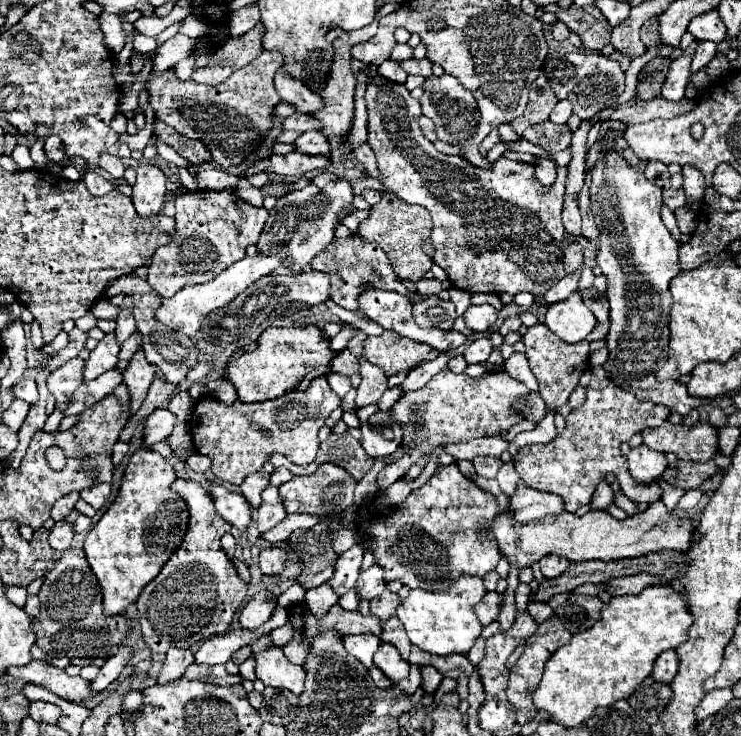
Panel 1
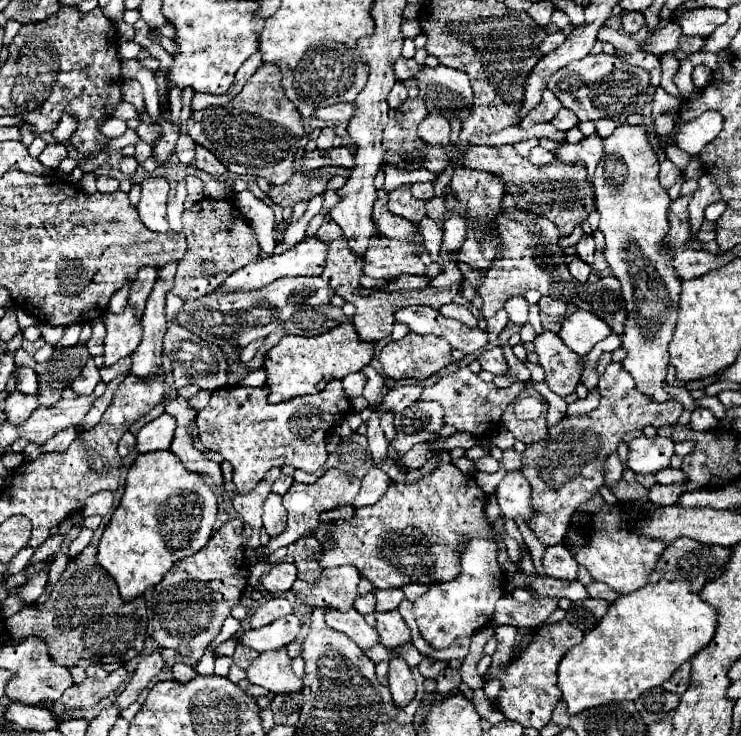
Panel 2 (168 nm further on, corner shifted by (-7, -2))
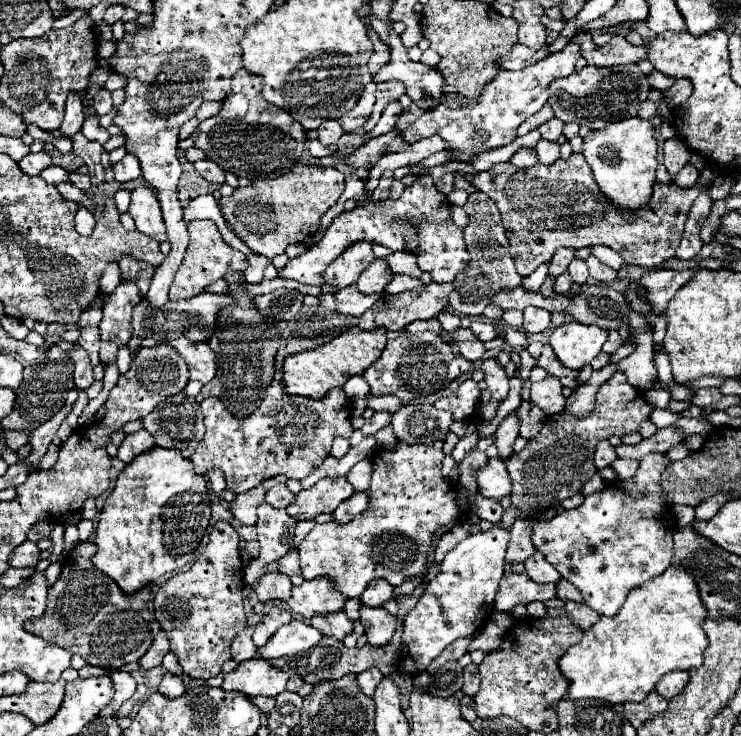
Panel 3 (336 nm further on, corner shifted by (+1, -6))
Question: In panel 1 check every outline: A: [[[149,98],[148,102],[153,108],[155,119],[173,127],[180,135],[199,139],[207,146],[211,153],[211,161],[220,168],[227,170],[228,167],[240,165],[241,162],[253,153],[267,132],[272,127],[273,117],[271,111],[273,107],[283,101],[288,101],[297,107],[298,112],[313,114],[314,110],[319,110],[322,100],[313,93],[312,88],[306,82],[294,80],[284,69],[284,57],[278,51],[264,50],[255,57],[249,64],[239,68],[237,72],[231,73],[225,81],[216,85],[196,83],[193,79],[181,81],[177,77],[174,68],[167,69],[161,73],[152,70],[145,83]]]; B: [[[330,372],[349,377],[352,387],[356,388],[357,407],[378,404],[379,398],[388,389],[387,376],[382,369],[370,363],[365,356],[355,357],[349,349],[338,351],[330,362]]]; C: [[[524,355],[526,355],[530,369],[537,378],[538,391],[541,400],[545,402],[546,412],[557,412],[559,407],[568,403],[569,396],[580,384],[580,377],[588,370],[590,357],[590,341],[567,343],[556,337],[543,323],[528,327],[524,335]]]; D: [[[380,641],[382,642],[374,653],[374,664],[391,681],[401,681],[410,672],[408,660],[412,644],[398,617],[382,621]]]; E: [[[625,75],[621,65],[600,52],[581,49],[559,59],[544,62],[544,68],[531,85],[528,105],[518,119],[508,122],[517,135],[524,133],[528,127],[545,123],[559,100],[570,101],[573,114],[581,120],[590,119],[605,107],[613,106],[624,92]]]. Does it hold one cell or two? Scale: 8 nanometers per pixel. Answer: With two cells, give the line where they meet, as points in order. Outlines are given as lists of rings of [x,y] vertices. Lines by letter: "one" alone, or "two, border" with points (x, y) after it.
A: two, border (283, 66), (274, 73), (272, 79), (273, 86), (281, 100)
B: two, border (358, 359), (360, 381), (356, 387)
C: one
D: two, border (382, 642), (392, 644), (400, 656), (407, 661)
E: two, border (543, 69), (548, 85), (559, 99)

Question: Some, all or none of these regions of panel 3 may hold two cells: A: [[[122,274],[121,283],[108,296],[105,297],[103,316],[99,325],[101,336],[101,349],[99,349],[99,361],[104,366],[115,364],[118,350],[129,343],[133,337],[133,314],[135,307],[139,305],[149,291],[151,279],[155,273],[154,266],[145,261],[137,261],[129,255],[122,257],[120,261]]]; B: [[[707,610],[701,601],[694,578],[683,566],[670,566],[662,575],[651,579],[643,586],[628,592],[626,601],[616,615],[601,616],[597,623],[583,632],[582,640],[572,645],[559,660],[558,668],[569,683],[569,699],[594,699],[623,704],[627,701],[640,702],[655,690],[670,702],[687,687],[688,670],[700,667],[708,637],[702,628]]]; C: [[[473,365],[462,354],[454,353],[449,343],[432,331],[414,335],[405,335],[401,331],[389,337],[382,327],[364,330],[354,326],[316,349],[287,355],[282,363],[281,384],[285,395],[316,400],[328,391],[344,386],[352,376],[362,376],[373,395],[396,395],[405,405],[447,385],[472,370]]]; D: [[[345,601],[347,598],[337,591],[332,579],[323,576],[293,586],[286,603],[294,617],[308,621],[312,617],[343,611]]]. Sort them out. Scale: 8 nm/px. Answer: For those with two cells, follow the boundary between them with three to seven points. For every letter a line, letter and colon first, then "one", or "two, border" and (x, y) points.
A: two, border (122, 280), (133, 282), (142, 298)
B: two, border (687, 672), (685, 670), (672, 670), (668, 672), (655, 685), (655, 689)
C: two, border (388, 336), (381, 353), (362, 375)
D: one

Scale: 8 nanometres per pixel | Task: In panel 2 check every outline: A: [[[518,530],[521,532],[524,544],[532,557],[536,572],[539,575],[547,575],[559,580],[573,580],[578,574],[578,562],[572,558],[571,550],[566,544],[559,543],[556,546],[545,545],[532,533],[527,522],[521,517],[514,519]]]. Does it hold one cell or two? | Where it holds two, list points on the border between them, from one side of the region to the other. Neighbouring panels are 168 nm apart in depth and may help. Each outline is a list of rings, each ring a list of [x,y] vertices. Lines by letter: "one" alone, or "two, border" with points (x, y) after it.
A: two, border (547, 548), (541, 557), (541, 564), (545, 574)

